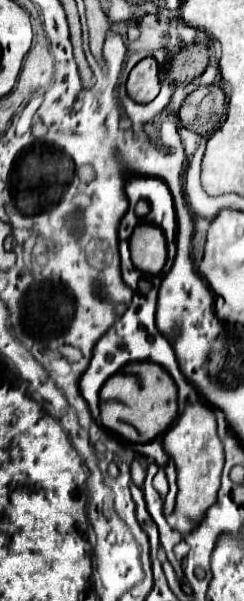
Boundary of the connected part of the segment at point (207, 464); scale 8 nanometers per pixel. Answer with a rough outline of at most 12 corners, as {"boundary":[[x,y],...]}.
{"boundary":[[188,402],[166,430],[178,470],[174,528],[216,502],[224,450],[214,412]]}

